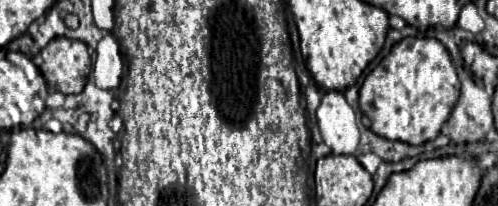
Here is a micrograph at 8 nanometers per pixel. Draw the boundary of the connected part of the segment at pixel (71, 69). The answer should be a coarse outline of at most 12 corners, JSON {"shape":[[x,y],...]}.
{"shape":[[53,38],[41,50],[51,90],[77,94],[91,74],[81,40]]}

